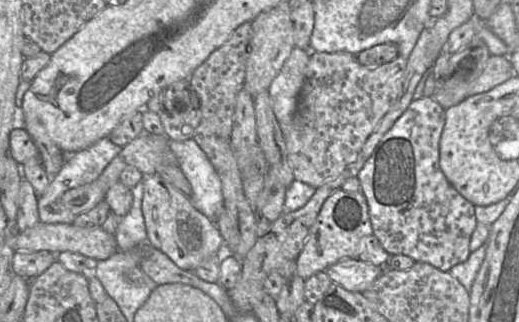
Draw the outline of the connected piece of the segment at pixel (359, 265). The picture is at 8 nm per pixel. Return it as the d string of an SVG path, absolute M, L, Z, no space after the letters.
M346 258L329 266L325 271L334 284L351 292L363 293L380 276L382 267L359 259Z

